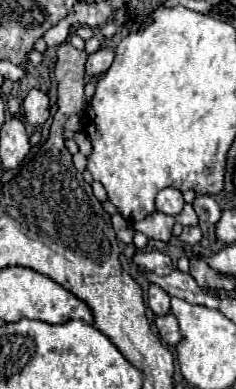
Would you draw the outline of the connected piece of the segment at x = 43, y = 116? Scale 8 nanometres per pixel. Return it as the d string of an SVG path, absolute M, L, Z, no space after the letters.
M31 88L23 100L23 112L29 124L41 126L49 118L49 96L39 88Z

